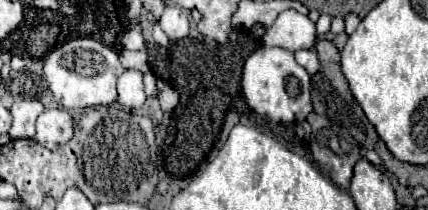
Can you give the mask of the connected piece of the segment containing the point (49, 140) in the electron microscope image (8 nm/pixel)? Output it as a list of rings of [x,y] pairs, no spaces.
[[[49,108],[37,118],[35,142],[49,150],[57,150],[61,144],[67,144],[73,138],[75,120],[65,108]]]

